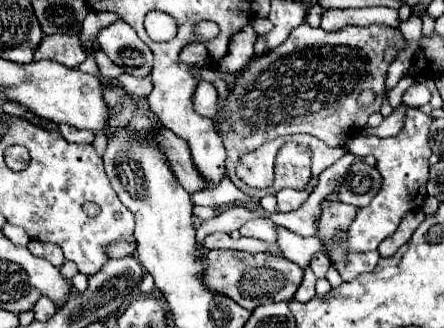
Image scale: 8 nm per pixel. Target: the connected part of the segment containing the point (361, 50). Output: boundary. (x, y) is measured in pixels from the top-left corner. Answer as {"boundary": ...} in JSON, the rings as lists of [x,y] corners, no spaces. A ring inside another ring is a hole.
{"boundary":[[[305,22],[297,26],[281,46],[253,58],[237,74],[215,120],[227,150],[229,180],[249,194],[249,186],[237,180],[235,166],[243,154],[277,136],[305,132],[317,136],[327,146],[345,146],[363,130],[369,114],[381,108],[387,66],[401,48],[403,36],[391,26],[347,26],[337,32],[325,32],[323,28],[311,28]],[[367,88],[375,92],[375,102],[359,106],[357,98]]]}

